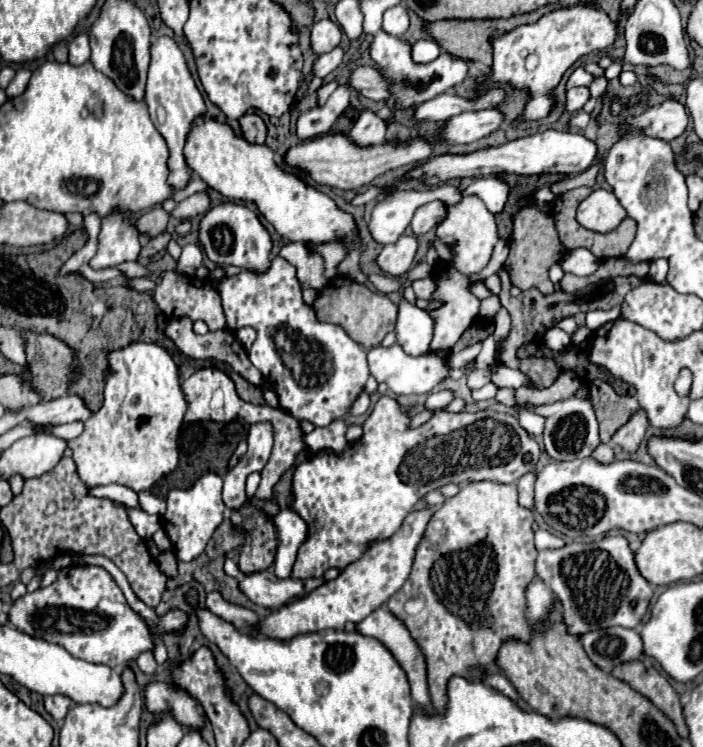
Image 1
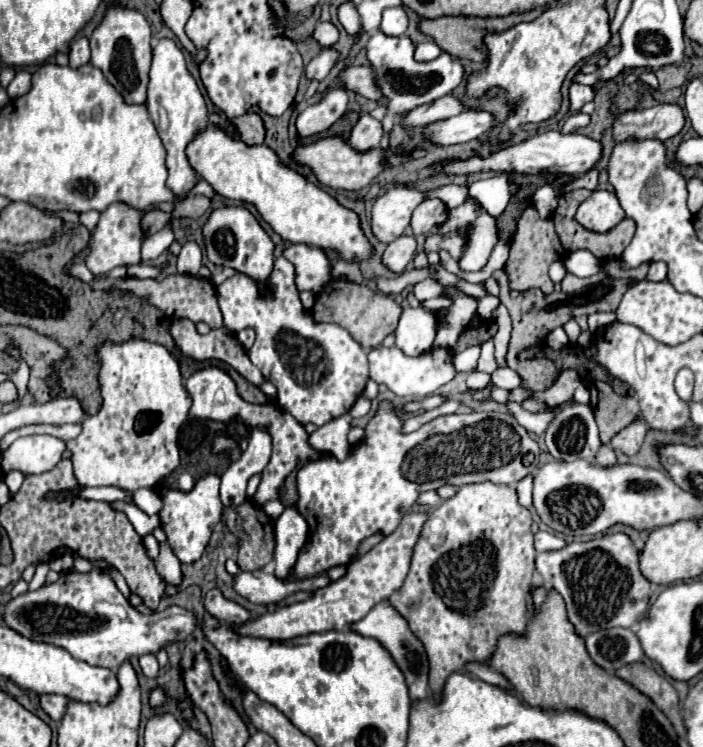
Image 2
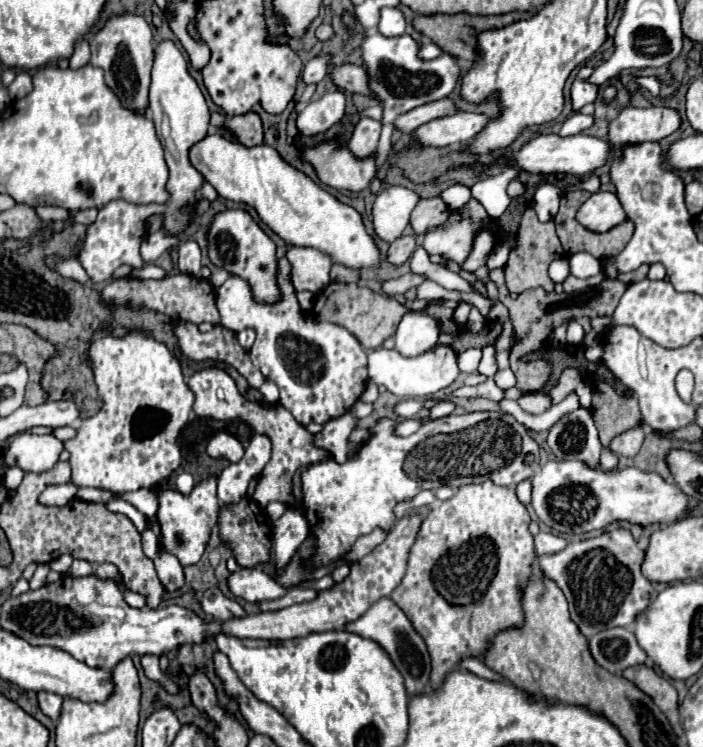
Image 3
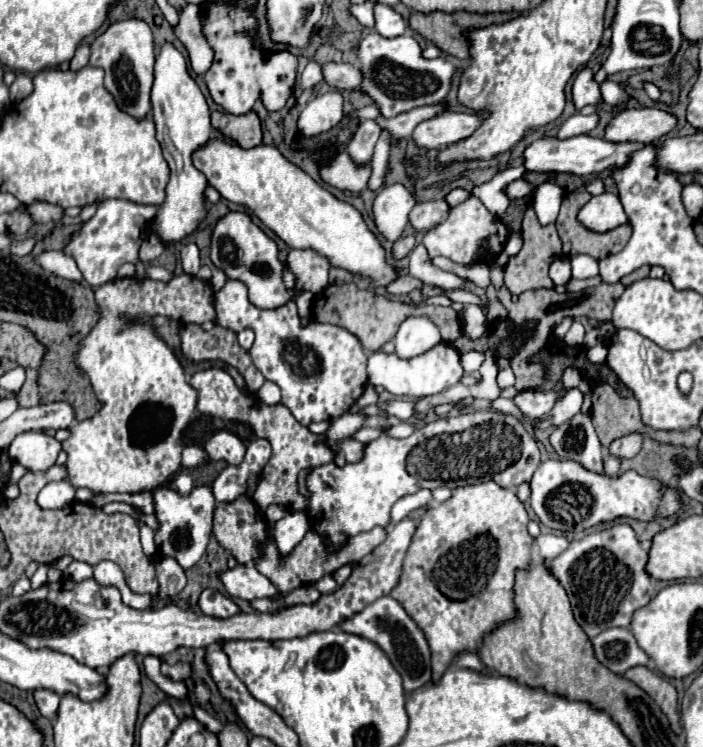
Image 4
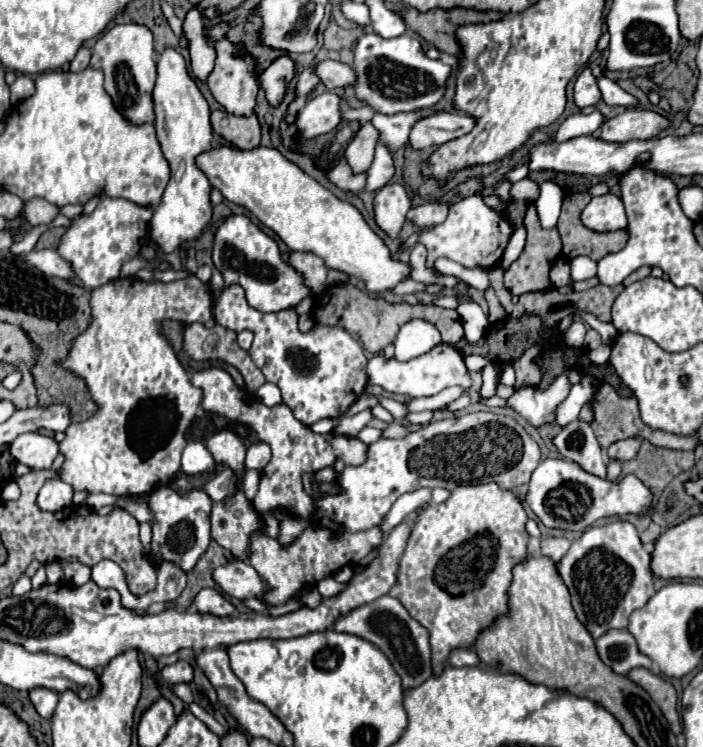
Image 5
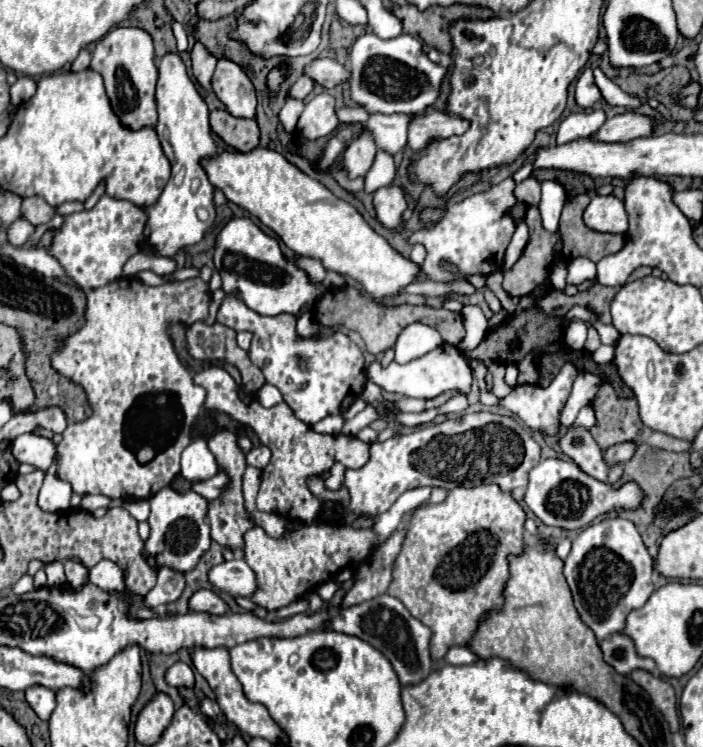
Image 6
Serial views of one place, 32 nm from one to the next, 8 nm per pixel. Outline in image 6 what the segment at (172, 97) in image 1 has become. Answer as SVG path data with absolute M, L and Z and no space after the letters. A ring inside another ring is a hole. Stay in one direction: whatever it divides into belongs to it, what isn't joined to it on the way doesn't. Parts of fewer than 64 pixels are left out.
M166 52L158 64L158 84L156 84L156 110L158 124L156 132L162 144L166 158L172 164L172 178L166 184L160 200L146 208L146 242L160 256L174 256L180 248L196 244L202 240L204 232L214 222L214 202L212 192L214 186L208 182L206 172L200 168L200 160L216 154L216 144L212 140L212 128L208 122L208 106L204 98L198 94L194 82L188 78L186 66L176 52ZM198 178L200 186L194 192L190 188L192 180Z

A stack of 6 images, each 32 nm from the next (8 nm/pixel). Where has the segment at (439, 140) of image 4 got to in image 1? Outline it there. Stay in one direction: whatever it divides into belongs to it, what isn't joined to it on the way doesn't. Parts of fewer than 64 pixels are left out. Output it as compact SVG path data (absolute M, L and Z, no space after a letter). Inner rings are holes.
M496 108L480 112L462 112L452 116L440 134L440 140L450 144L468 144L494 134L504 122L504 114Z

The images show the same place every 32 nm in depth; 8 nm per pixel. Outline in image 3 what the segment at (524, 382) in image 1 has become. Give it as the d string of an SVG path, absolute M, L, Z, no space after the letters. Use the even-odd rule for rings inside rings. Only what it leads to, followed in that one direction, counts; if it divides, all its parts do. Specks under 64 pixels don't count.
M510 368L498 370L498 372L494 374L494 382L496 382L502 390L508 390L508 388L514 388L514 386L516 386L516 376L514 376L514 372L512 372Z

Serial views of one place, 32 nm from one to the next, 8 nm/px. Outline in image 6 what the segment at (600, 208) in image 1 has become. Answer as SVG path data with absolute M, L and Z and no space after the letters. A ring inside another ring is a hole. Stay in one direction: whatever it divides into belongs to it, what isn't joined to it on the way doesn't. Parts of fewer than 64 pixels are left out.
M614 194L592 196L592 202L584 210L584 224L598 232L626 234L628 218L626 218L622 200L618 200Z

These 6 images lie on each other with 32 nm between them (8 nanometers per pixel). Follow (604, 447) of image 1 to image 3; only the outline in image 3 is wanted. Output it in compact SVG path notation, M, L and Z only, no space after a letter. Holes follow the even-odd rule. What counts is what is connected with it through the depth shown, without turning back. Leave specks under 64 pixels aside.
M604 448L600 454L600 468L602 470L614 470L616 466L618 466L618 456L610 448Z

